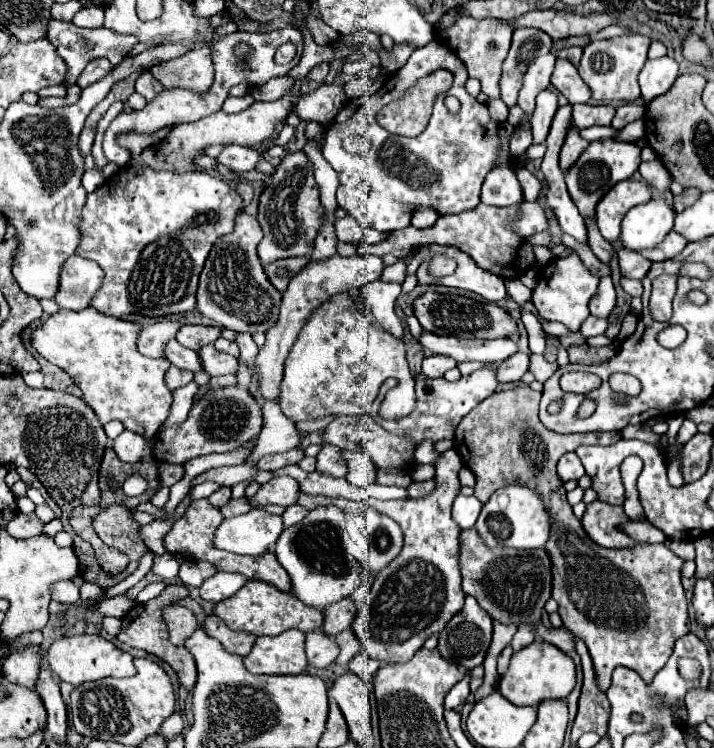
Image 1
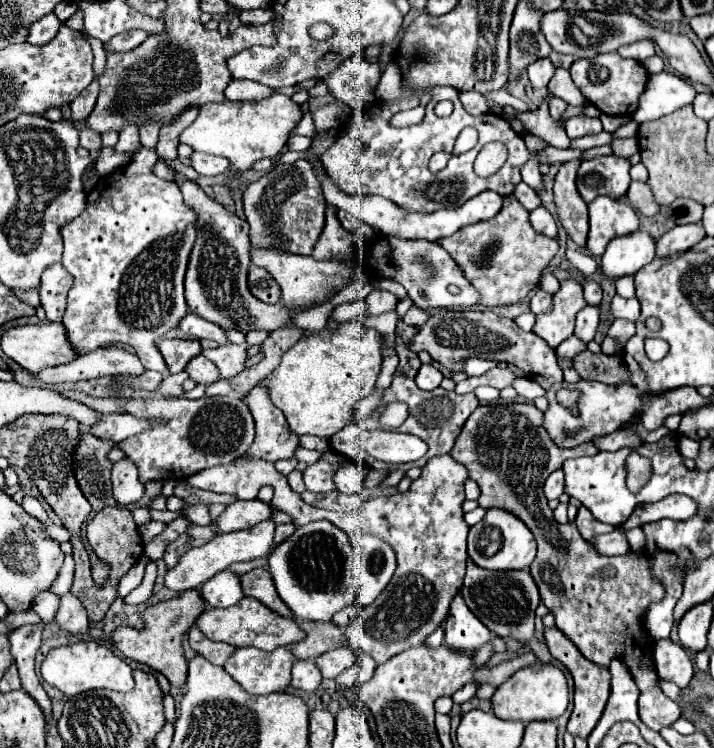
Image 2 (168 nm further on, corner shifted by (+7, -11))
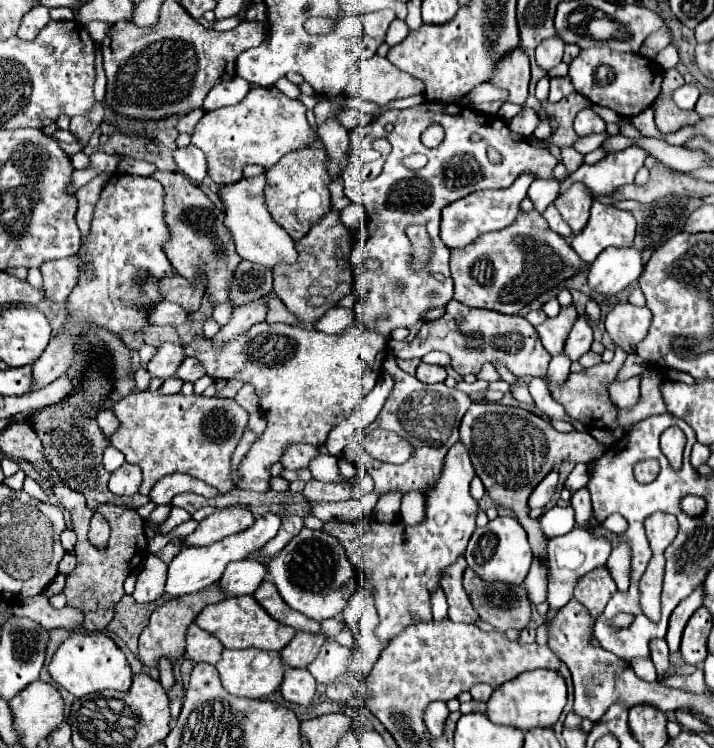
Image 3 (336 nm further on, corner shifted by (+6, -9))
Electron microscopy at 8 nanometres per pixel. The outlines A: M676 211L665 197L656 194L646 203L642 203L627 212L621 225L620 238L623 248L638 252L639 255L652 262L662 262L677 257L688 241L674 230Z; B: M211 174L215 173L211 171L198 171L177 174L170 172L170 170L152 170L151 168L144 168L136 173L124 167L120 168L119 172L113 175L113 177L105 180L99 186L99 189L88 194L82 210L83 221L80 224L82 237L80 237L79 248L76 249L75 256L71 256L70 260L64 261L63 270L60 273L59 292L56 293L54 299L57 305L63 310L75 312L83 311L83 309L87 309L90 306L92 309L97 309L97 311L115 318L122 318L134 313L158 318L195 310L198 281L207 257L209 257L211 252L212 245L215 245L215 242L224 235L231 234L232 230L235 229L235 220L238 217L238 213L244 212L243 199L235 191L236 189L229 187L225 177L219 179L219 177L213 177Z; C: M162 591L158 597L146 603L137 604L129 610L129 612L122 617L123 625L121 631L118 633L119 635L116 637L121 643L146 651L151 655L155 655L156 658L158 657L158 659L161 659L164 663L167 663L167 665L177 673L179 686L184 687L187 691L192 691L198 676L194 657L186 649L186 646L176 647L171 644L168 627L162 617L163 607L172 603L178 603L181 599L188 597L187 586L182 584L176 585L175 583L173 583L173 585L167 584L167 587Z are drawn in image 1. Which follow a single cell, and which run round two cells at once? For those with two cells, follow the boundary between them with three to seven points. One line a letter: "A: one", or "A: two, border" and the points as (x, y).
A: two, border (673, 230), (653, 247), (641, 248), (637, 251)
B: two, border (76, 255), (79, 254), (92, 260), (103, 272), (102, 282), (91, 298), (90, 306)
C: one

